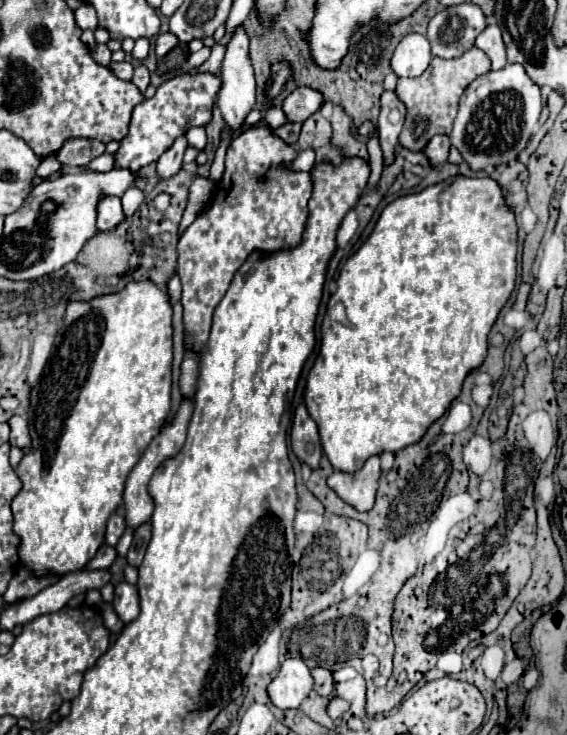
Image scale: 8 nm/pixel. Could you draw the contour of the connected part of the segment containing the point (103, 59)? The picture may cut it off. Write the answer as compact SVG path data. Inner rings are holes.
M98 44L98 46L94 48L92 56L94 56L94 60L96 60L98 64L102 64L102 66L110 66L110 62L112 62L112 52L110 52L110 48L108 48L106 44Z

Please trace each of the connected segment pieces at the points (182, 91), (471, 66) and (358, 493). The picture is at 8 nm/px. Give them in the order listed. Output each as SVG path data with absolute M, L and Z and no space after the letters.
M180 74L168 82L164 82L156 96L150 100L142 100L134 112L130 122L130 132L122 140L122 146L116 154L116 166L140 170L142 166L160 158L164 150L172 146L172 142L184 134L190 126L206 126L212 116L212 104L220 90L220 76L216 74Z
M470 48L460 58L444 60L444 58L432 58L426 72L418 78L398 78L396 94L406 104L408 116L402 128L402 134L398 138L398 144L406 150L420 152L426 142L436 134L450 134L452 124L458 112L458 100L464 94L466 86L490 70L490 60L480 48Z
M372 456L358 472L348 474L334 470L334 474L328 478L328 486L358 512L368 512L374 506L378 478L380 478L380 458Z

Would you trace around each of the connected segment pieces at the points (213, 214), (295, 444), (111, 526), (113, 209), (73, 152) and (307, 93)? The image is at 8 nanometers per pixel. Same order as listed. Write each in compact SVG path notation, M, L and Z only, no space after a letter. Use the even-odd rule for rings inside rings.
M260 118L258 124L250 126L248 130L242 130L242 132L232 140L232 144L230 144L230 148L228 148L228 154L226 154L226 170L224 170L222 178L216 182L216 190L212 192L212 200L210 200L208 208L204 208L204 210L198 214L198 218L182 232L182 236L180 236L180 240L178 240L178 276L180 276L180 282L182 282L184 342L196 342L196 346L200 346L200 352L202 352L202 346L206 344L206 340L208 340L208 332L210 332L210 326L212 326L212 312L214 312L214 308L218 306L218 302L222 300L222 296L226 294L226 290L228 290L228 286L230 286L230 282L232 282L236 270L240 270L240 266L242 266L254 252L260 252L260 254L268 256L268 254L276 254L276 252L280 252L280 250L296 248L296 246L302 242L304 226L306 226L306 222L308 222L308 200L310 200L310 196L312 196L314 186L312 186L312 174L310 174L310 172L296 172L296 170L290 168L290 164L296 160L296 156L298 156L298 150L296 150L292 144L284 142L282 138L278 138L278 136L274 134L272 126L270 126L264 118Z
M300 404L296 408L294 420L292 420L292 430L290 430L290 444L294 454L310 464L310 468L316 468L322 456L322 442L320 442L320 434L318 434L318 426L312 420L312 416L308 414L306 406Z
M114 512L110 516L110 520L108 520L108 526L106 526L106 544L116 546L118 540L122 538L122 534L124 534L124 528L126 528L124 516L118 514L118 512Z
M104 198L98 204L98 230L102 232L110 232L114 230L118 224L124 222L124 210L120 206L120 198Z
M74 138L64 142L64 146L56 152L60 164L68 166L88 166L94 158L102 156L106 150L104 142L96 142L90 138Z
M296 88L284 102L282 110L290 122L304 122L322 106L322 94L312 88Z

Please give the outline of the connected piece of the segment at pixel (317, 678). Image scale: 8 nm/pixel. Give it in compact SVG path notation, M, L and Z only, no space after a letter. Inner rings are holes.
M314 668L312 670L312 678L314 678L314 690L320 694L320 696L328 696L332 692L332 674L330 670L326 668Z

